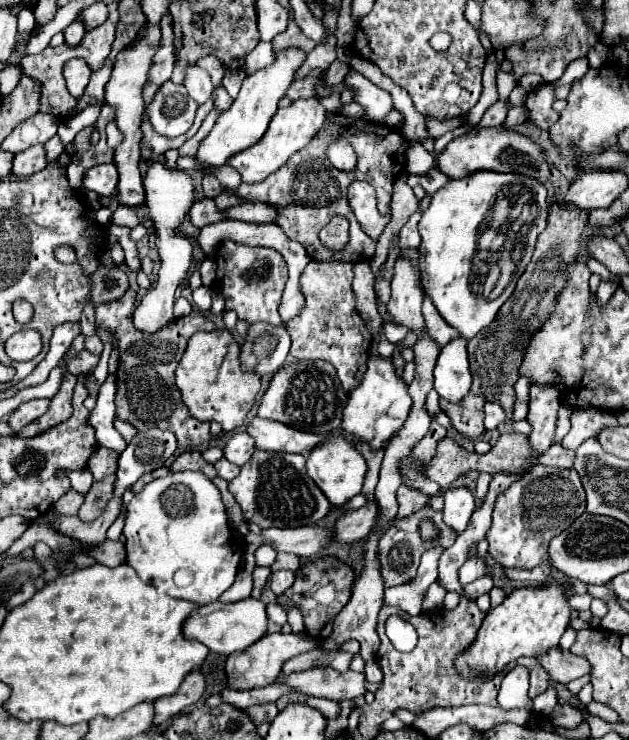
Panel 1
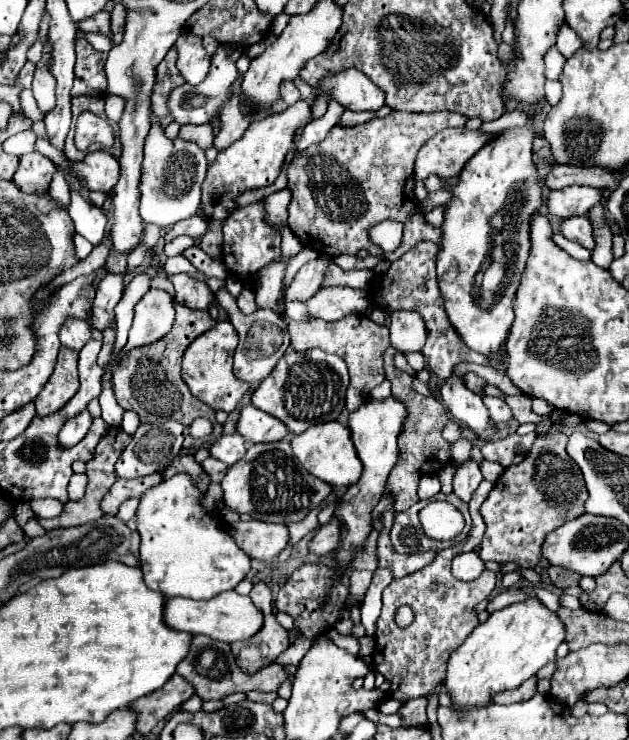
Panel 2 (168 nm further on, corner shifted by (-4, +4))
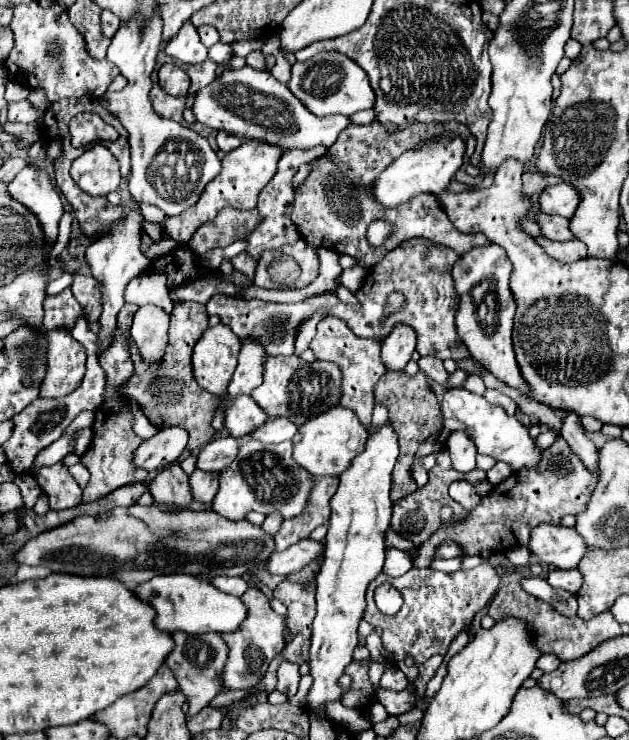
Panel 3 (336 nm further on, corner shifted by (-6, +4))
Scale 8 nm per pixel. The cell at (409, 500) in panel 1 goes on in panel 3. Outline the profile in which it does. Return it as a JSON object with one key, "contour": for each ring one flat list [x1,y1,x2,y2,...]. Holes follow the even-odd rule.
{"contour":[[386,371,380,377,380,381,376,383,374,395,376,395,376,401,380,401,388,407,390,423,398,433,400,455,398,455,398,463,392,473,392,501,396,501,398,497,404,497,412,491,410,465,412,465,420,445,424,441,428,441,428,437,432,437,436,431,440,431,440,403,436,401,436,395,430,391,428,377,422,371,418,371,414,377,406,375,404,371,400,371,400,373]]}

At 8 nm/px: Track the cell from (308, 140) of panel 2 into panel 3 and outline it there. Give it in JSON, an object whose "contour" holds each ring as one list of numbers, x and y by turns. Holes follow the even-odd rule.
{"contour":[[316,147,316,149,292,149,292,151,284,151,284,155,278,161,278,171,276,175,270,179,270,183,262,189,260,197,258,197,258,213,260,213,260,221,256,225,256,229,252,229,250,233,246,233,244,241,248,243,246,253,252,255,254,259,260,259,260,255,266,249,280,249,284,245,292,245,292,241,298,241,300,235,290,219,292,213,292,205,294,205,294,189,292,189,292,177,298,171,298,167,302,163,314,161,318,157,322,157,326,153,326,147]]}

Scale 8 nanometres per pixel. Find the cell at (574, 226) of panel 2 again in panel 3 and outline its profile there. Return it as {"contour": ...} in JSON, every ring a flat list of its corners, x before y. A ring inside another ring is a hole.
{"contour":[[540,213,536,217,536,221,540,223,542,233,548,239,554,239,554,241,572,241,572,239,576,239,576,237,572,237,572,231,568,229,568,219,566,217,556,217,556,215]]}

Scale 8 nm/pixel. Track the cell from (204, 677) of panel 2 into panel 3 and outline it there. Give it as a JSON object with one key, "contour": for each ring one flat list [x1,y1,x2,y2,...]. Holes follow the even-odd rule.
{"contour":[[184,631,174,633,176,647,168,655,166,665,172,669,180,691,186,695,190,705,190,717,196,715,202,707,206,707,218,693,226,691,224,681,220,681,220,673,224,671,224,665,228,661,228,647,224,645,222,635,218,633,206,633,206,635,190,635]]}

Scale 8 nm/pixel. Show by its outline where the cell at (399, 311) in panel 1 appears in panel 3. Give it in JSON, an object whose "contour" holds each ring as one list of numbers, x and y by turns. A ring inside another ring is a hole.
{"contour":[[394,325,392,333,382,341,382,361,388,369,402,371,416,349,416,333,410,325]]}

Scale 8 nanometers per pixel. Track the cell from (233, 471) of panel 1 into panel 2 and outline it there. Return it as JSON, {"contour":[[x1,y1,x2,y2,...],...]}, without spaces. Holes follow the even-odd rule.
{"contour":[[208,457,202,463,202,469,204,469,204,473,208,473,210,483,220,483,222,477,224,477,224,473,226,473,226,469,228,469,228,465,222,465,222,461,214,461,212,457]]}

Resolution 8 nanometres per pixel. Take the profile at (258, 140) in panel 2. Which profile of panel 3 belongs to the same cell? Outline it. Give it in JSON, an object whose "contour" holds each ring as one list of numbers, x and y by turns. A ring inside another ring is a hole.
{"contour":[[244,139,240,147,226,153,226,157,222,159,220,175,214,177,206,185,204,193,200,195,200,201,192,209,186,209,184,213,180,213,176,217,166,219,166,223,164,223,166,233,172,239,176,239,178,243,188,243,192,233,200,225,204,225,206,221,212,221,224,207,234,207,234,209,240,209,240,211,254,209,260,191,274,177,276,165,278,165,282,153,284,153,282,149,276,149,276,145,268,145,266,141,248,141,248,139]]}

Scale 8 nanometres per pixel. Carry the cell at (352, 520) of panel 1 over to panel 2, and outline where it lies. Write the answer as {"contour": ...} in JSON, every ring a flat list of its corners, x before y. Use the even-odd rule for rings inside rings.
{"contour":[[332,519,328,525,320,527,316,535,308,541,308,551,314,555,328,555,338,547,338,537,340,537,340,527,336,519]]}

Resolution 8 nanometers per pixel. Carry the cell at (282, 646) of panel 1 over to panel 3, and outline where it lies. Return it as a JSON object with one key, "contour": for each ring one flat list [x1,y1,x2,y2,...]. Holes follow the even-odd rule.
{"contour":[[248,589,242,595,244,605,248,607,248,617,242,623,240,631,222,635,230,647,228,663,224,667,224,685,226,689,252,689,264,677,270,661,284,649,284,617,272,611,268,597,260,589]]}

